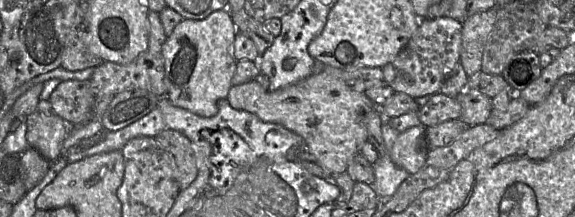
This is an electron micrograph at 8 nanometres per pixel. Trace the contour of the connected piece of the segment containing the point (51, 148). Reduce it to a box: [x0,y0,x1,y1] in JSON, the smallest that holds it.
[27,110,70,161]

